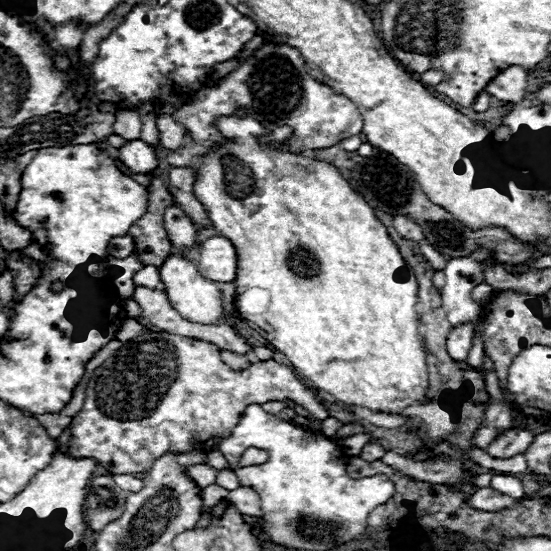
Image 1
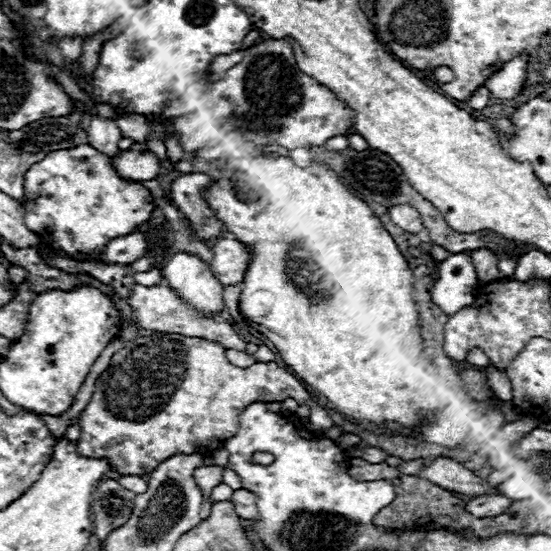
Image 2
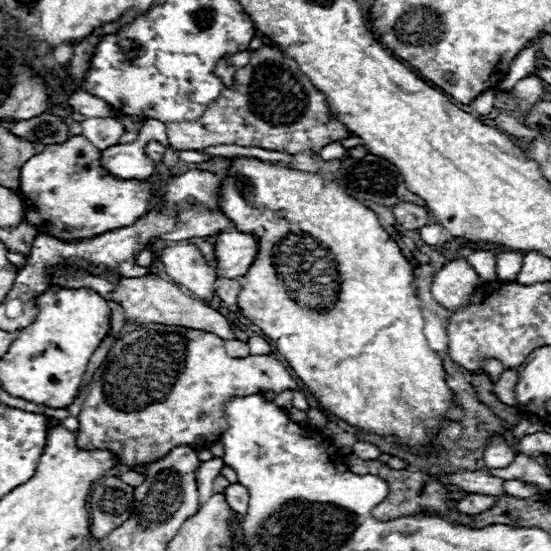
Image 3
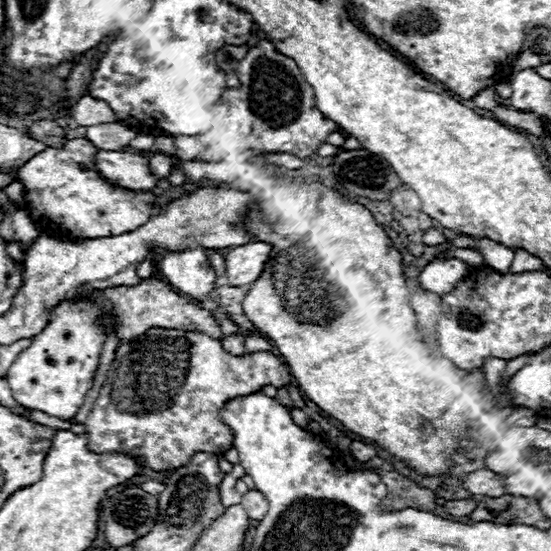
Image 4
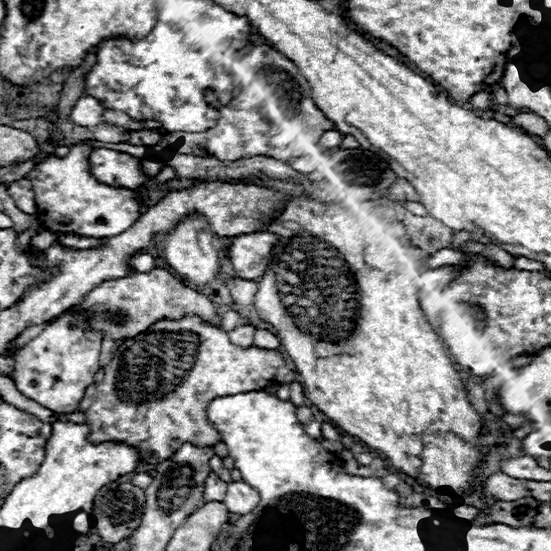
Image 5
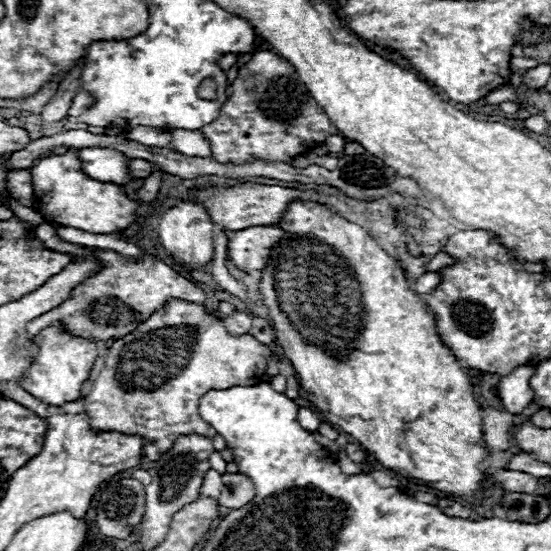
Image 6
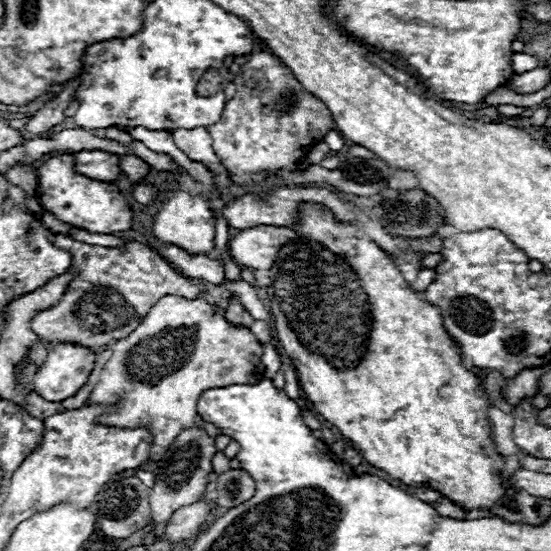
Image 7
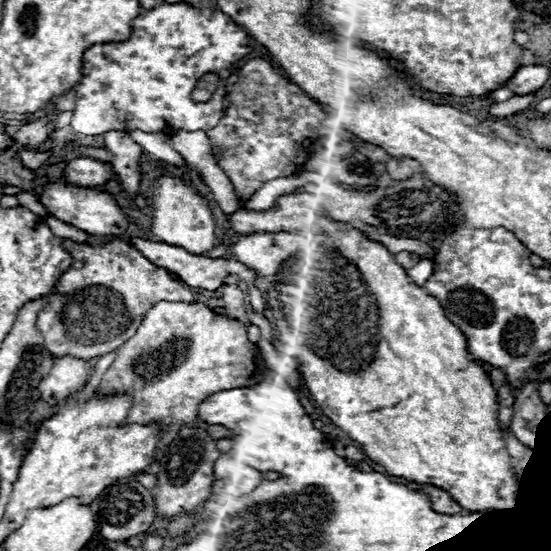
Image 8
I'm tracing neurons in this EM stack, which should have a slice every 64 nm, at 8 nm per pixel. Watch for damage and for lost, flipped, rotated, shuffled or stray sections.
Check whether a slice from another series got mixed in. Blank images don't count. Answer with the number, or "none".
none

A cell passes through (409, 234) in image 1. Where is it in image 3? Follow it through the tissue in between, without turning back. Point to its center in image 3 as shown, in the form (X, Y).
(412, 216)

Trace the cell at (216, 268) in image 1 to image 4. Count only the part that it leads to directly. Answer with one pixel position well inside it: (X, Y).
(246, 262)

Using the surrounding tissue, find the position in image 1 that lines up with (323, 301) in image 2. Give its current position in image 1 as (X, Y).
(318, 298)

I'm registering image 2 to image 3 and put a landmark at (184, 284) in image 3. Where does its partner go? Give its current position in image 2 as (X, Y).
(188, 288)

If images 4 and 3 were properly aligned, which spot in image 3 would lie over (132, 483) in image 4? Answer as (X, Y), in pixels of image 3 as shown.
(117, 474)

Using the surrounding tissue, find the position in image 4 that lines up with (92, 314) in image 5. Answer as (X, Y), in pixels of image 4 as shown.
(88, 321)

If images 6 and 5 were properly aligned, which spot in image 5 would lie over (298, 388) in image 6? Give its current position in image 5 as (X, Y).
(302, 392)

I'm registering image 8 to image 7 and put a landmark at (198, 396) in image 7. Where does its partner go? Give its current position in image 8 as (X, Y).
(196, 401)

